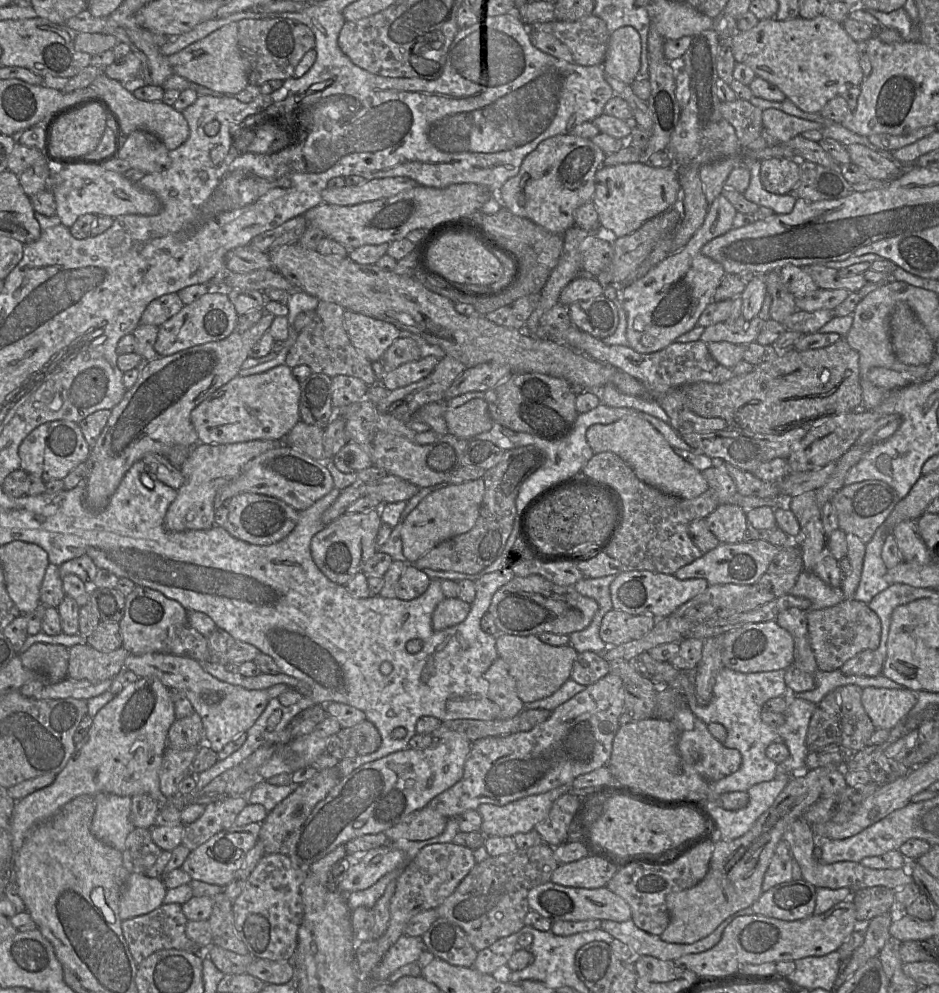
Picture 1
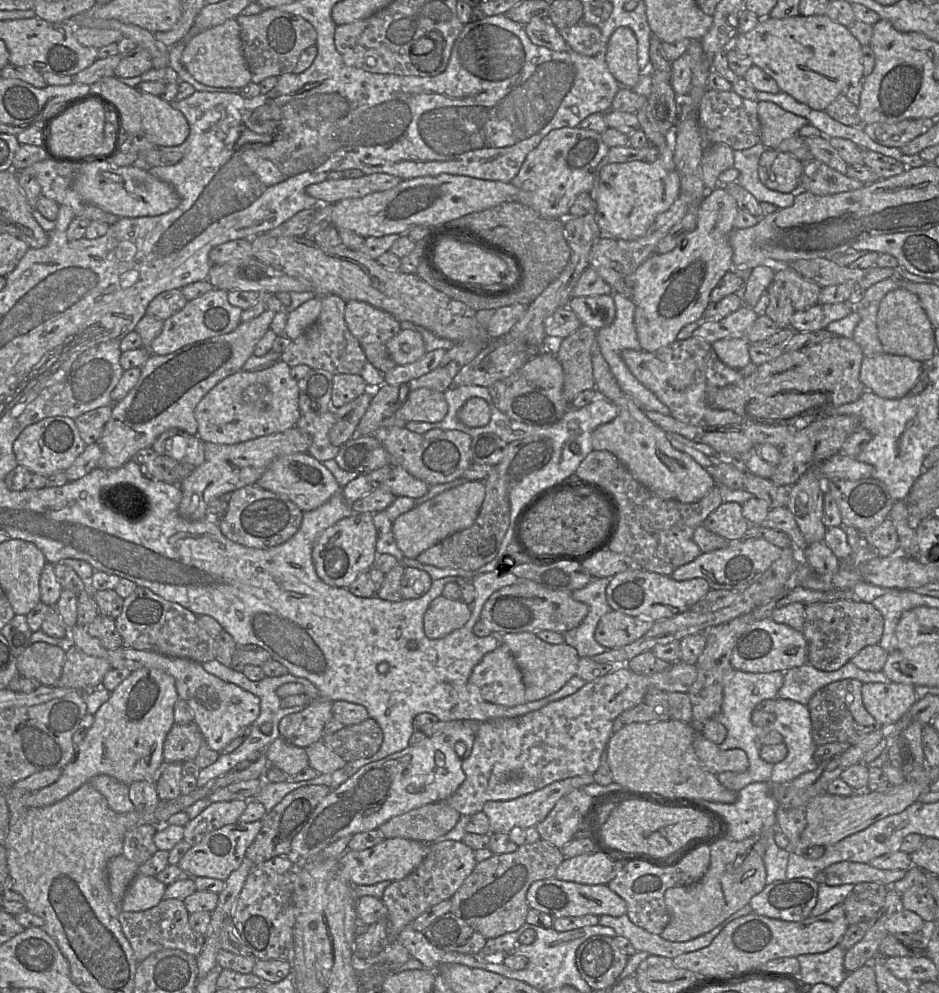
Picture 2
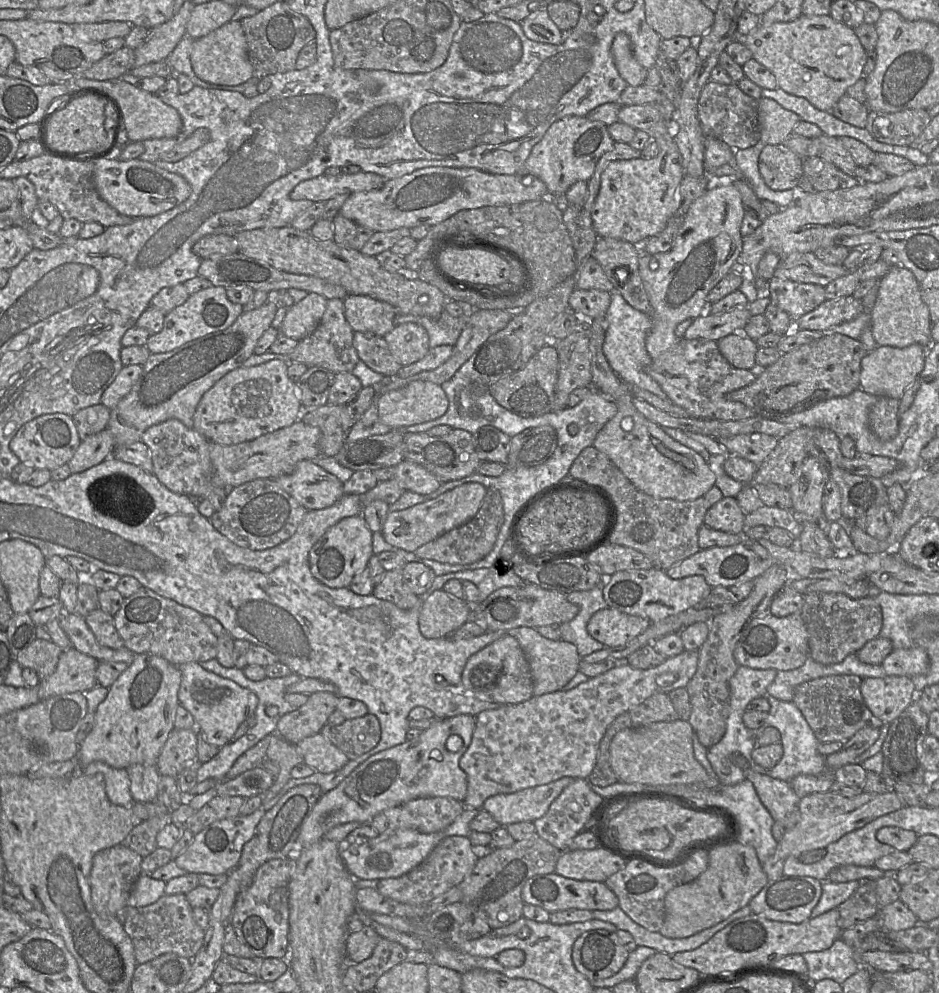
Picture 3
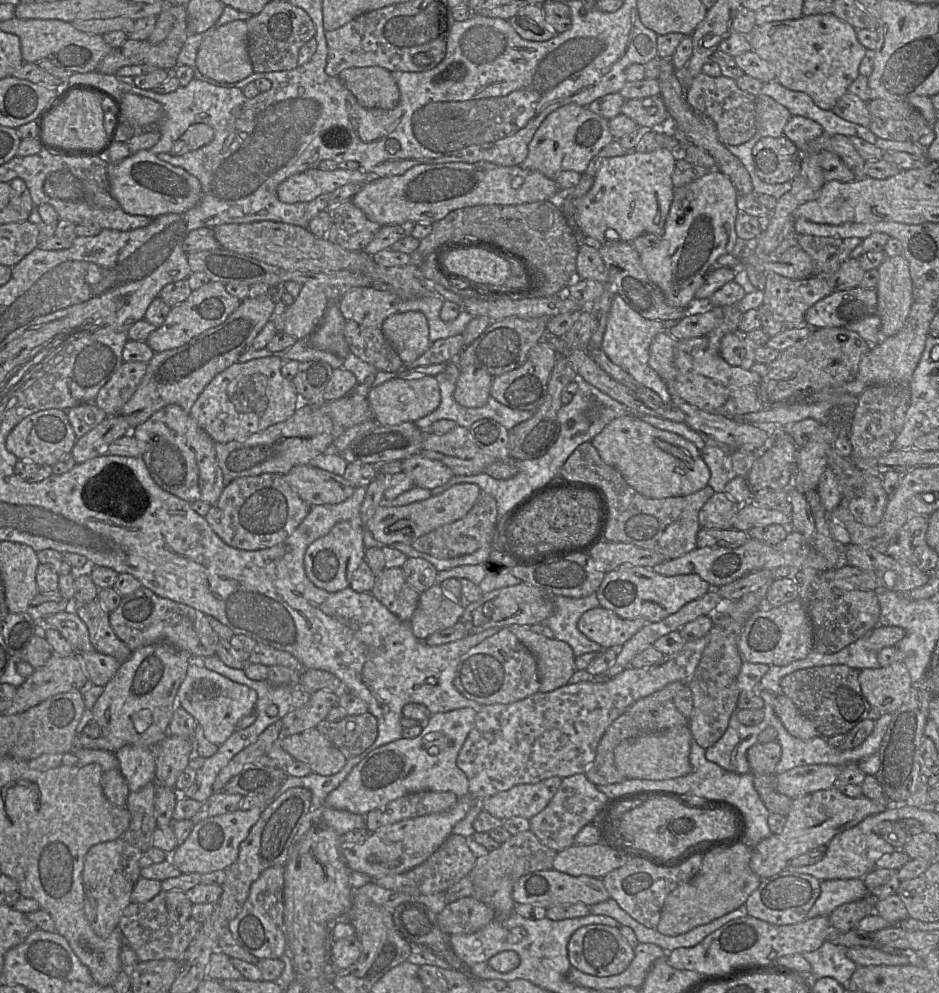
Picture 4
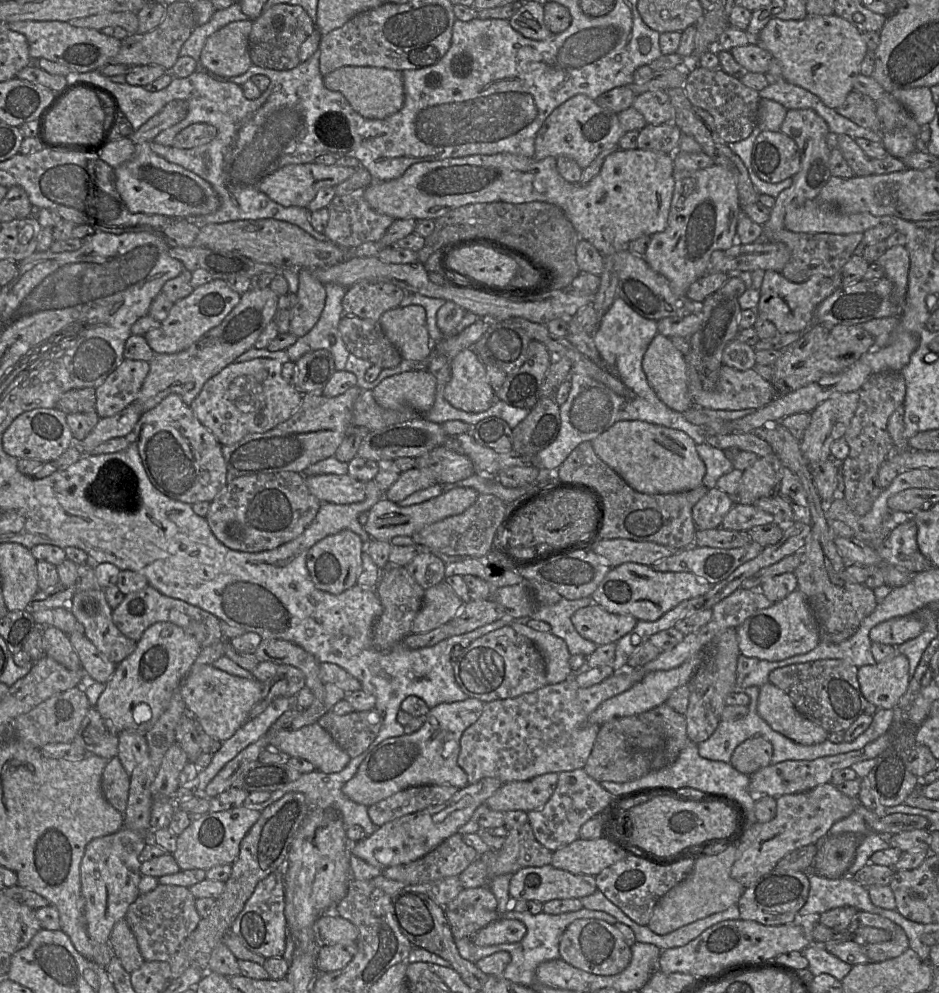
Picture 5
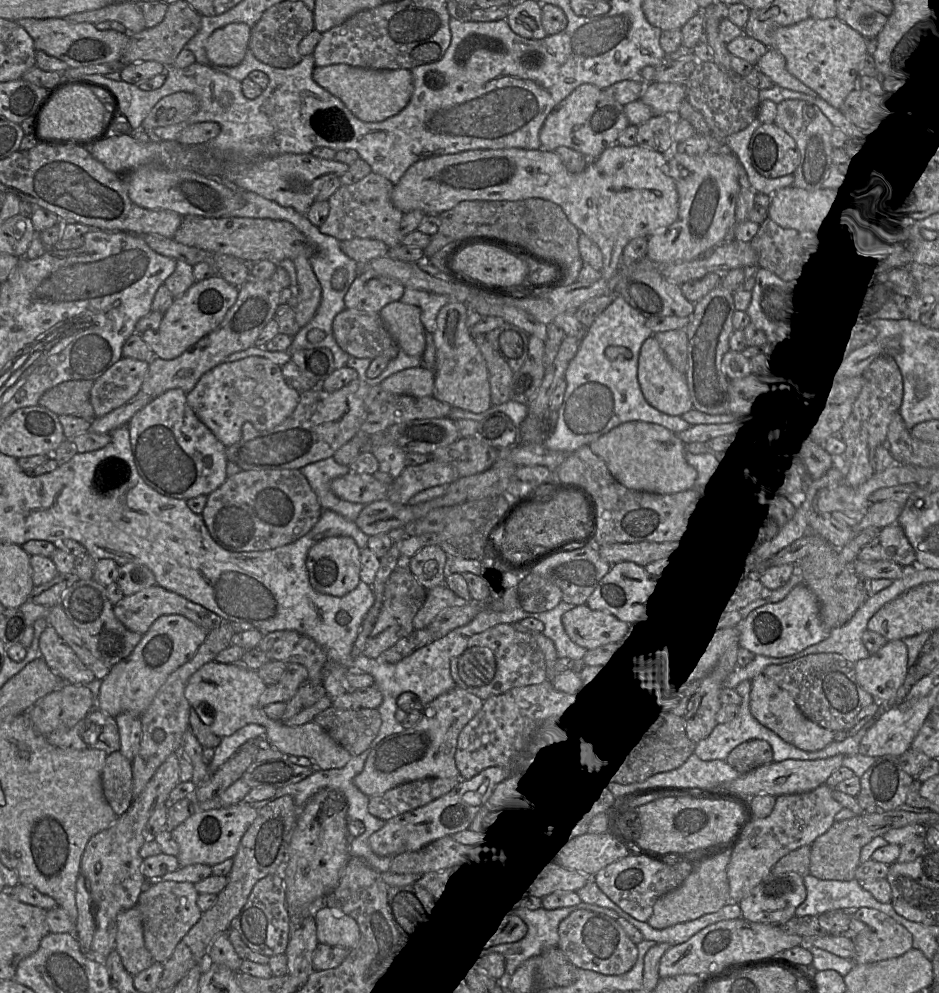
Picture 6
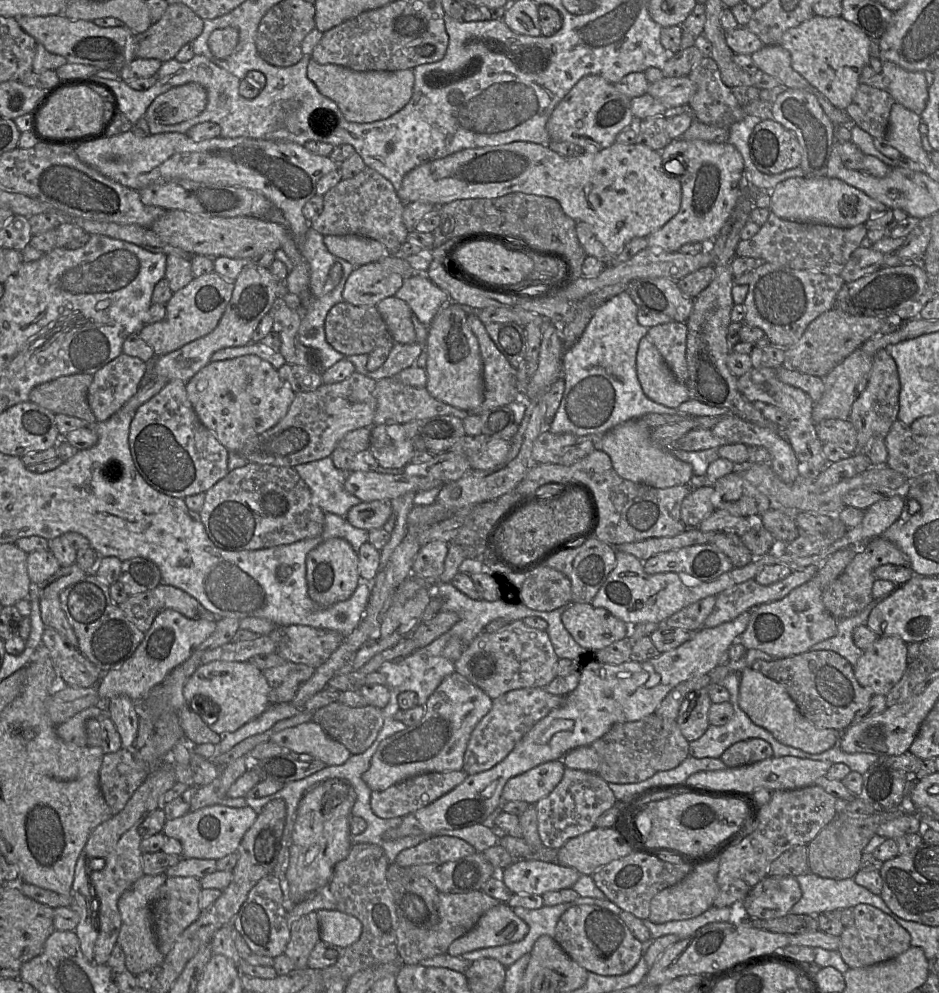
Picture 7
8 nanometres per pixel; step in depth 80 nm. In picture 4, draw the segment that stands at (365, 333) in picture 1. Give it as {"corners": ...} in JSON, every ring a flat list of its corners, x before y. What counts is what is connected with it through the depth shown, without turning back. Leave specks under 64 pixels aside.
{"corners":[[355,287,347,291,339,300,338,305,346,321,352,320,369,328,381,328,383,322,392,314,398,312,398,306,403,300,395,292,378,290,372,287]]}

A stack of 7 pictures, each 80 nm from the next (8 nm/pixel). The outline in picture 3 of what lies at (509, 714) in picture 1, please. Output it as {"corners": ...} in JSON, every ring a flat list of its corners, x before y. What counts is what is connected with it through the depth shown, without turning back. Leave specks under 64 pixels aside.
{"corners":[[504,635,467,660,461,675,464,688,477,699,500,704,518,704,533,696,533,679,528,660,516,638]]}

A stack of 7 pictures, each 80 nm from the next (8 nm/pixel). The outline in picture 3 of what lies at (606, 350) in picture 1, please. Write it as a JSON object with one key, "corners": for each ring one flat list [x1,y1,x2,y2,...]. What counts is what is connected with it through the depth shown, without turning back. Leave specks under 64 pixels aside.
{"corners":[[681,338,652,360,649,374,667,398,686,410,691,418,737,421,756,416,744,404,727,399,727,394,751,384,757,377,750,370,732,367,721,355,715,341]]}

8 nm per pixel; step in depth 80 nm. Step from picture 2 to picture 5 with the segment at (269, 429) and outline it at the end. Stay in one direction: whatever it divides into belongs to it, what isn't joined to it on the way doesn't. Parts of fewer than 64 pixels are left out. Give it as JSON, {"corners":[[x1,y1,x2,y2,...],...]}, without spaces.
{"corners":[[275,359,233,362,205,382,189,407,221,446,233,445,249,433,264,433,289,419,301,404,303,395,282,377,281,368]]}

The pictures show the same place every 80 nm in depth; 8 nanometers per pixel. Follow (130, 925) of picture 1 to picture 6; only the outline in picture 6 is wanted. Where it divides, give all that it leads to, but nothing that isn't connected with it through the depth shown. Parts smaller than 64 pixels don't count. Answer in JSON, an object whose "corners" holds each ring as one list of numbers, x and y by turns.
{"corners":[[162,880,150,882,139,895,136,907,141,914,145,947,154,962,164,963,203,912,197,905,199,893,193,883]]}

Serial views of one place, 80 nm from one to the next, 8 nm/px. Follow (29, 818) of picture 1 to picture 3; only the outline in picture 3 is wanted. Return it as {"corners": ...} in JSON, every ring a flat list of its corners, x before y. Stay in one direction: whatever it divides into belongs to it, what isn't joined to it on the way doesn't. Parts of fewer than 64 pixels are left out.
{"corners":[[148,653,136,655,97,707,94,727,78,748,77,771,93,762,103,762,116,769,127,769,135,764,156,765,174,729,181,680,178,667,167,660]]}

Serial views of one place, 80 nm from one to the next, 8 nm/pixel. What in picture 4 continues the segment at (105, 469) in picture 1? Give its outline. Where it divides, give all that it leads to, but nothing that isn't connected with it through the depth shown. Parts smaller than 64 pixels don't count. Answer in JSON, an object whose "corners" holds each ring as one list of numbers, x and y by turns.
{"corners":[[268,295,246,298,222,324,206,330,178,348,154,353,146,363,146,372,134,394,117,414,127,422,130,432,168,405,178,405,190,414,193,404,212,379,252,349,254,339,270,321,274,308,275,303]]}

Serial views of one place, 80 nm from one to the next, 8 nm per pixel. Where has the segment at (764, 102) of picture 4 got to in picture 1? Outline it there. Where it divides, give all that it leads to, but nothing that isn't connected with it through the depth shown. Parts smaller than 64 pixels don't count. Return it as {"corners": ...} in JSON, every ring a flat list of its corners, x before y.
{"corners":[[774,108,762,111,762,124,764,134,781,143,786,143,804,131,820,131,822,128,818,122,802,119]]}

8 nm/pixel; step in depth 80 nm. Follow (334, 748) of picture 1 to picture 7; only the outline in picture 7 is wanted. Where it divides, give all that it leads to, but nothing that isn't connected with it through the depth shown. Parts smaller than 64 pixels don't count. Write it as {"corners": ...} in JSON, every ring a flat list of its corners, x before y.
{"corners":[[339,701,317,709,312,721,353,755,367,750,384,724,382,709,372,705,353,708]]}

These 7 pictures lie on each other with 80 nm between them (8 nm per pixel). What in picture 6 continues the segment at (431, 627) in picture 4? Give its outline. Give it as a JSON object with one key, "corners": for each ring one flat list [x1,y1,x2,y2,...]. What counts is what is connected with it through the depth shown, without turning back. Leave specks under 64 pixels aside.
{"corners":[[445,584,428,590,424,604,413,619,415,630,425,629,434,618,444,609,455,606,458,603,466,603,460,599]]}

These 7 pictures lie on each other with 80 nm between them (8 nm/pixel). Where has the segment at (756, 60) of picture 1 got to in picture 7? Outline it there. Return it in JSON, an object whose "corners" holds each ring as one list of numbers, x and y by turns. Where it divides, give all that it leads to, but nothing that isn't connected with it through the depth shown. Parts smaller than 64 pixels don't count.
{"corners":[[814,15,797,27,788,29,780,45,791,54,791,66,805,80,815,87,837,109,845,111,861,83,861,72,870,59,870,38,855,24,843,17]]}

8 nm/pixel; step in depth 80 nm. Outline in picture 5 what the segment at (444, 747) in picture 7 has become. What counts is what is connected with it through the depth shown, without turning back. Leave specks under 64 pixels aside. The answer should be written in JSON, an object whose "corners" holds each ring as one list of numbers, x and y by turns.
{"corners":[[470,698,441,703,430,708,422,726,414,733,388,738,372,749,355,775,342,787,350,800,371,806,401,790,421,785,451,785,461,789,468,785,467,775,458,765,460,738,480,717,484,702]]}

